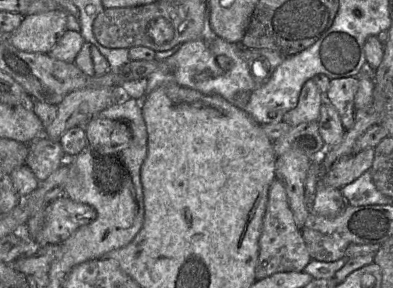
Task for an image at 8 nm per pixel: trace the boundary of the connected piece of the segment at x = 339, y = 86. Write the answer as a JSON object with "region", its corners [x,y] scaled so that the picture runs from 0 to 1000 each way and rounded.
{"region":[[[908,267],[842,274],[827,340],[855,375],[878,451],[903,424],[903,330],[913,306]]]}

